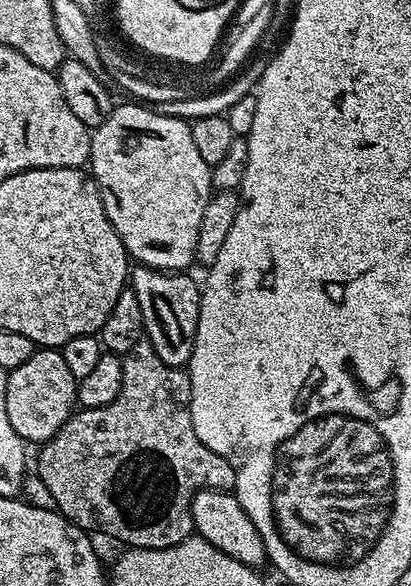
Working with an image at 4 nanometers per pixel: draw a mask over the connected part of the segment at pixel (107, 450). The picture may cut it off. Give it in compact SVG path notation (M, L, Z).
M148 340L137 341L123 355L123 388L119 388L119 396L115 396L115 400L111 400L111 404L107 404L103 408L95 408L94 410L78 409L63 423L57 435L50 438L48 442L38 449L41 451L37 454L35 474L41 478L48 491L54 496L56 509L59 513L86 532L102 530L103 533L110 534L111 537L118 538L121 542L126 542L124 544L126 547L138 550L171 548L183 540L194 537L195 531L193 529L193 517L191 516L193 497L200 490L232 491L237 484L237 468L230 459L211 452L211 448L207 448L207 444L203 444L203 440L199 440L199 436L195 436L195 428L191 424L190 404L191 384L189 383L188 373L180 366L163 364L163 360L159 360L159 352L155 352L155 348Z

